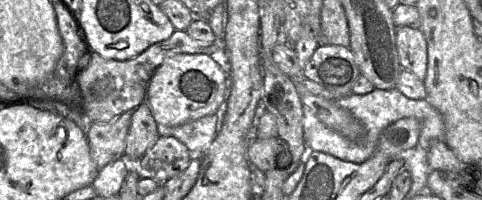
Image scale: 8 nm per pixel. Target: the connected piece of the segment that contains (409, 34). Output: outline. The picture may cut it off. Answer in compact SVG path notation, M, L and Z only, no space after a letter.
M418 27L397 28L396 46L400 65L424 81L427 73L428 53L426 38Z

